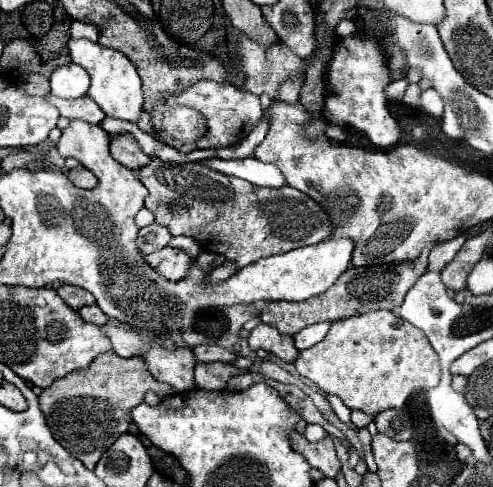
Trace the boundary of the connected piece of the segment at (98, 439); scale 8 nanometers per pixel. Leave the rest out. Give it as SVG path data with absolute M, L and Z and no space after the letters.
M113 352L101 354L85 370L77 370L65 378L57 378L39 396L41 410L47 424L59 444L65 446L75 458L79 458L89 470L95 468L101 454L127 432L131 424L129 410L143 402L143 394L153 390L161 398L175 394L171 386L165 386L151 378L147 364L141 358L121 358Z

